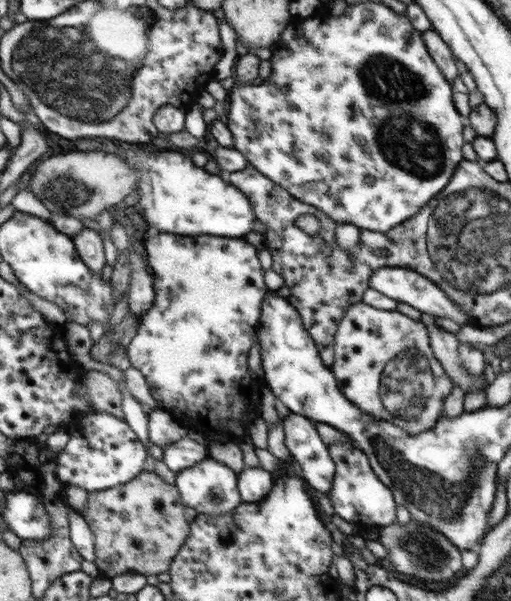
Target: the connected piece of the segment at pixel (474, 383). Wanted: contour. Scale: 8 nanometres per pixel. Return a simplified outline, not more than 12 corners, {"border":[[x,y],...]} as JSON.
{"border":[[422,312],[435,359],[451,382],[465,392],[484,390],[483,375],[468,374],[454,334]]}

